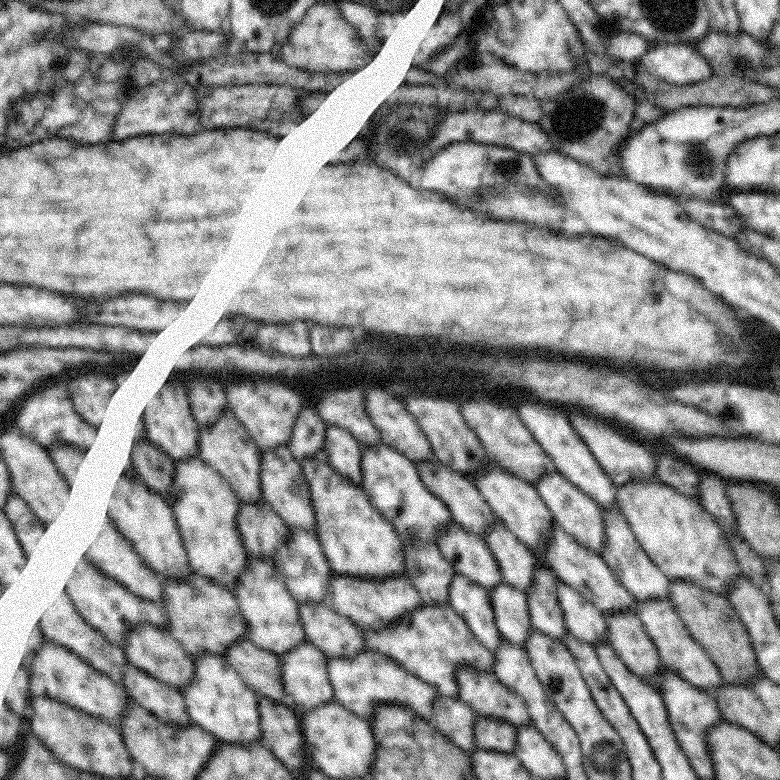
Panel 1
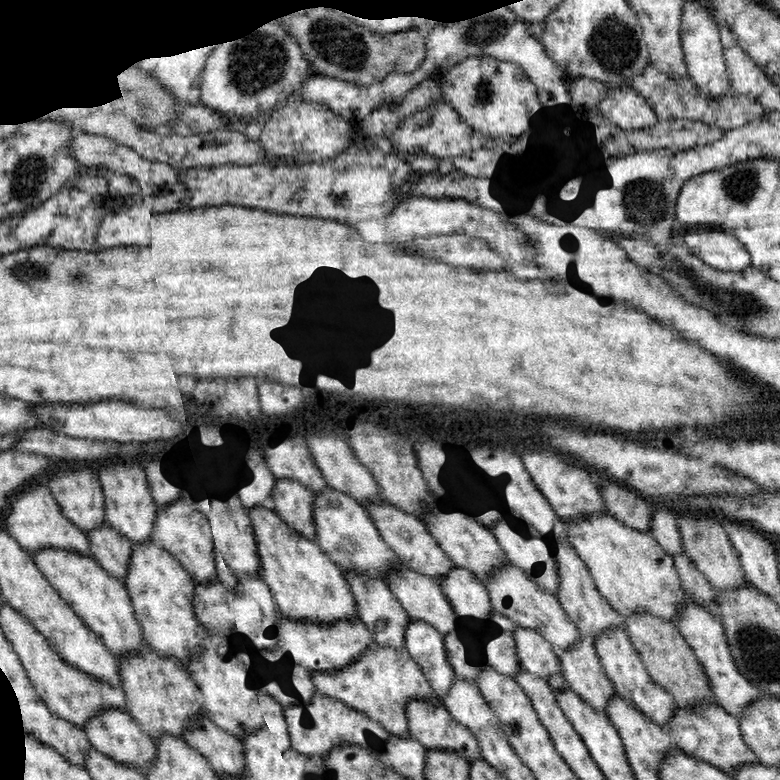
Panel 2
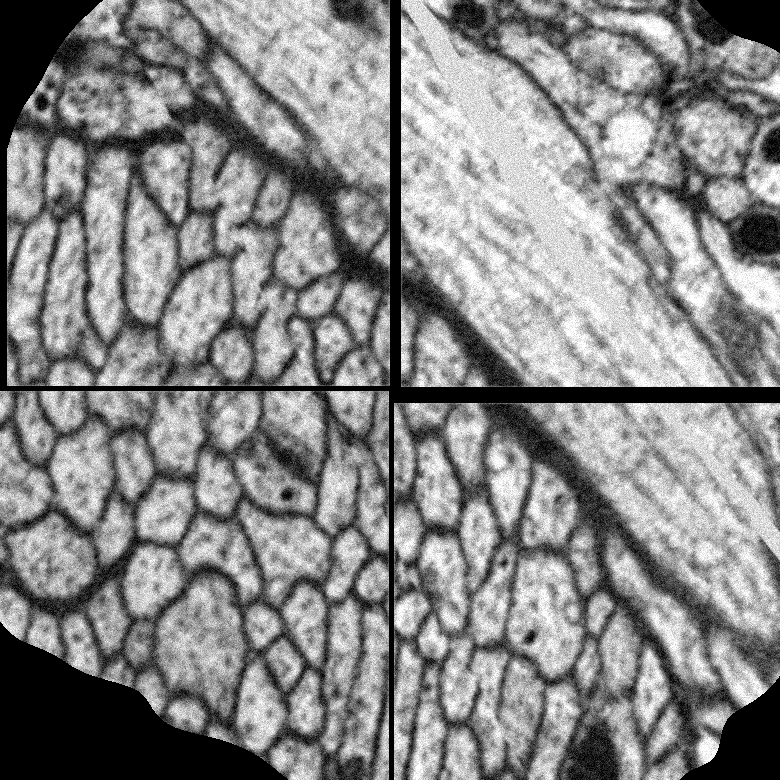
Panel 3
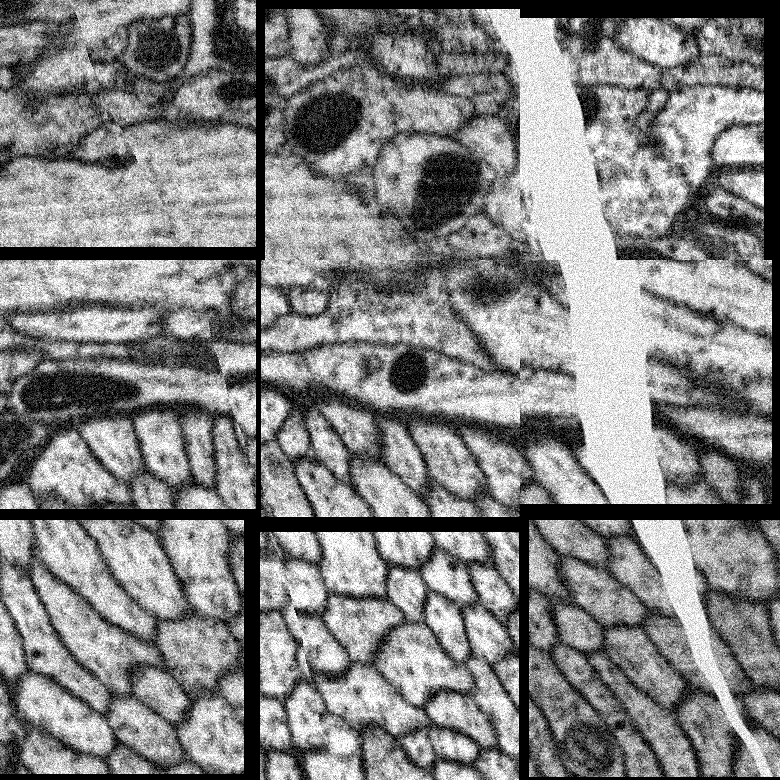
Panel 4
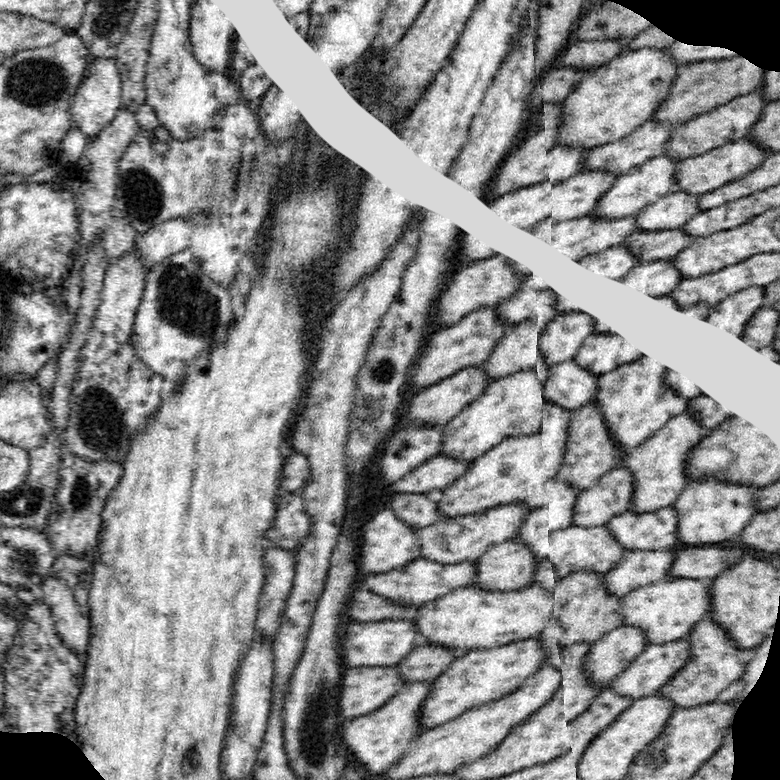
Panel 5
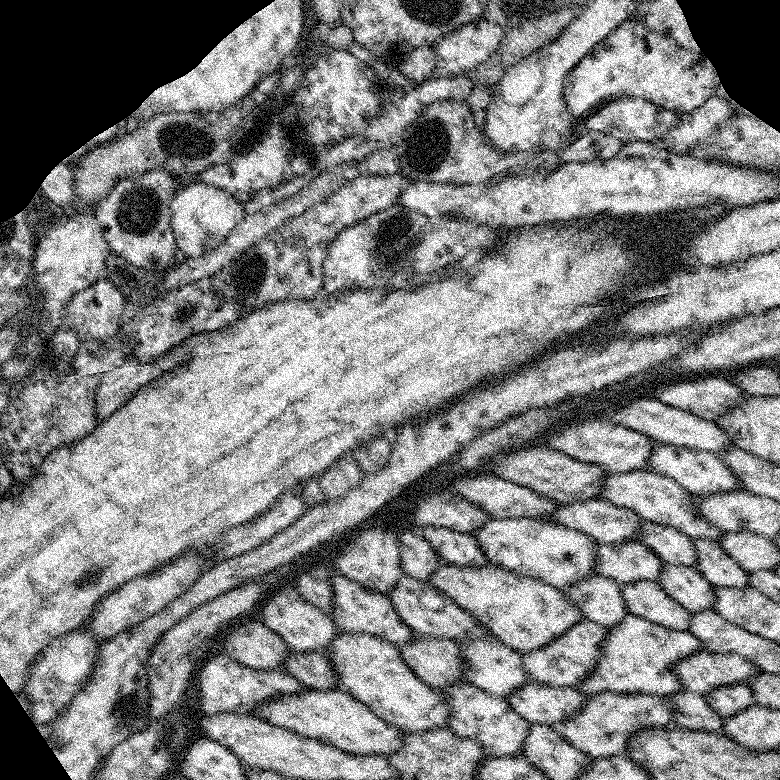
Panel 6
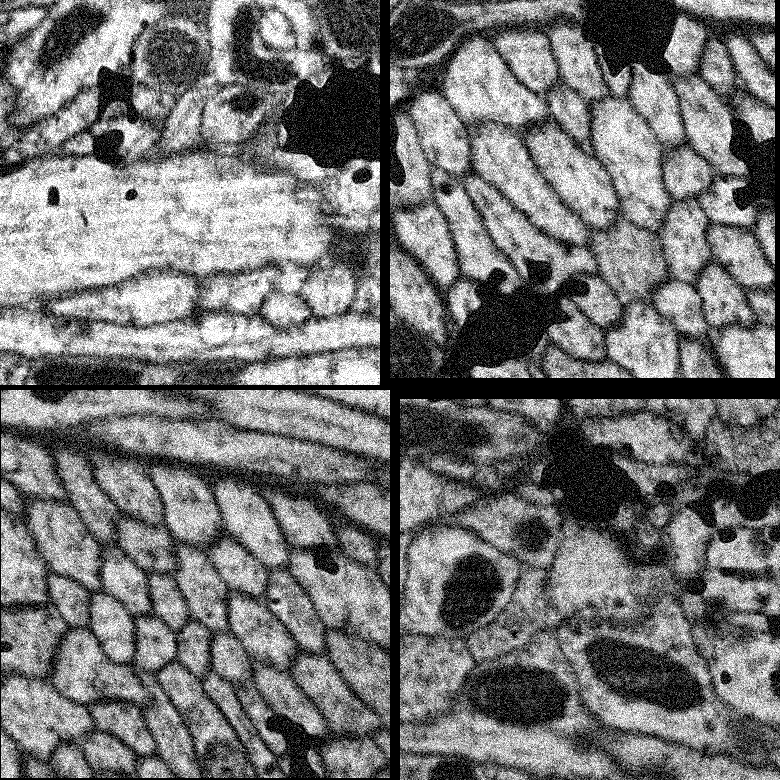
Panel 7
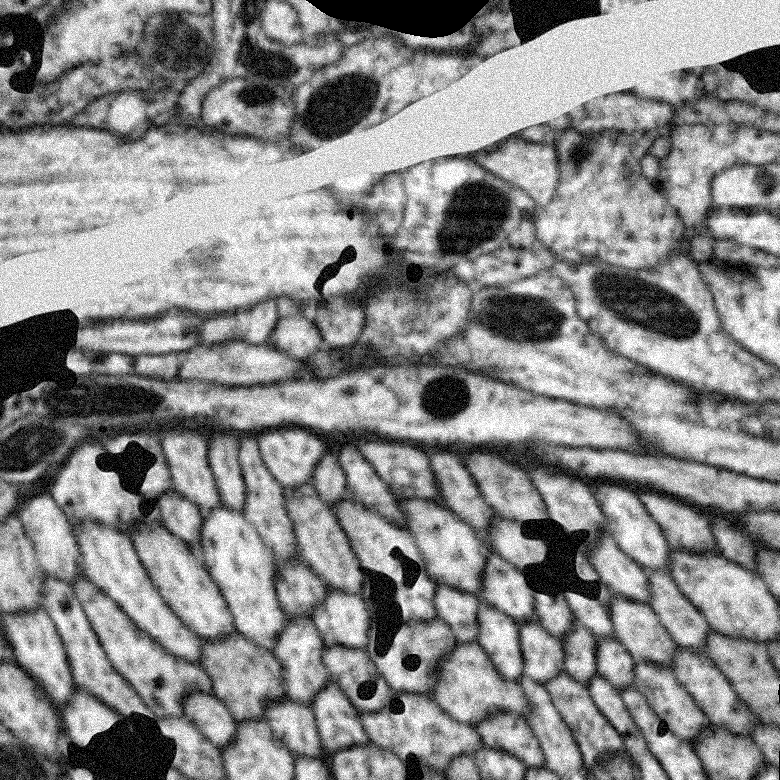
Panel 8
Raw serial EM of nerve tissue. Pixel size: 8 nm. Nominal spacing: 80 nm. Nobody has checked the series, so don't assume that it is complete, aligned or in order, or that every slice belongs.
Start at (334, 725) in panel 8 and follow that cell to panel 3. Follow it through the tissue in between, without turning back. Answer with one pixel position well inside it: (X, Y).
(166, 511)

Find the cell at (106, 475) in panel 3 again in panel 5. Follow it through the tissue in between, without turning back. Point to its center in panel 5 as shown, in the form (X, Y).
(666, 609)

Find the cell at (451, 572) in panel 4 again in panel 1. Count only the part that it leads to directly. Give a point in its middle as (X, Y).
(470, 555)

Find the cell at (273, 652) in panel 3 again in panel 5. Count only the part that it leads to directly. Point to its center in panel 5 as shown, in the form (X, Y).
(758, 334)

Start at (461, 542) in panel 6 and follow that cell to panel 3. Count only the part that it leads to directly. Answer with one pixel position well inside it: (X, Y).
(333, 340)

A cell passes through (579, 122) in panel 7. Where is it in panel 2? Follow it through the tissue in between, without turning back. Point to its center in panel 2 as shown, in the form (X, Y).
(113, 550)

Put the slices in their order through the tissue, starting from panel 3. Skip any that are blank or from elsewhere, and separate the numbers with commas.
3, 2, 1, 6, 5, 4, 8, 7

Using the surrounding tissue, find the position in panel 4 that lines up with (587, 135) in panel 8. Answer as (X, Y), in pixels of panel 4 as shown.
(584, 93)

